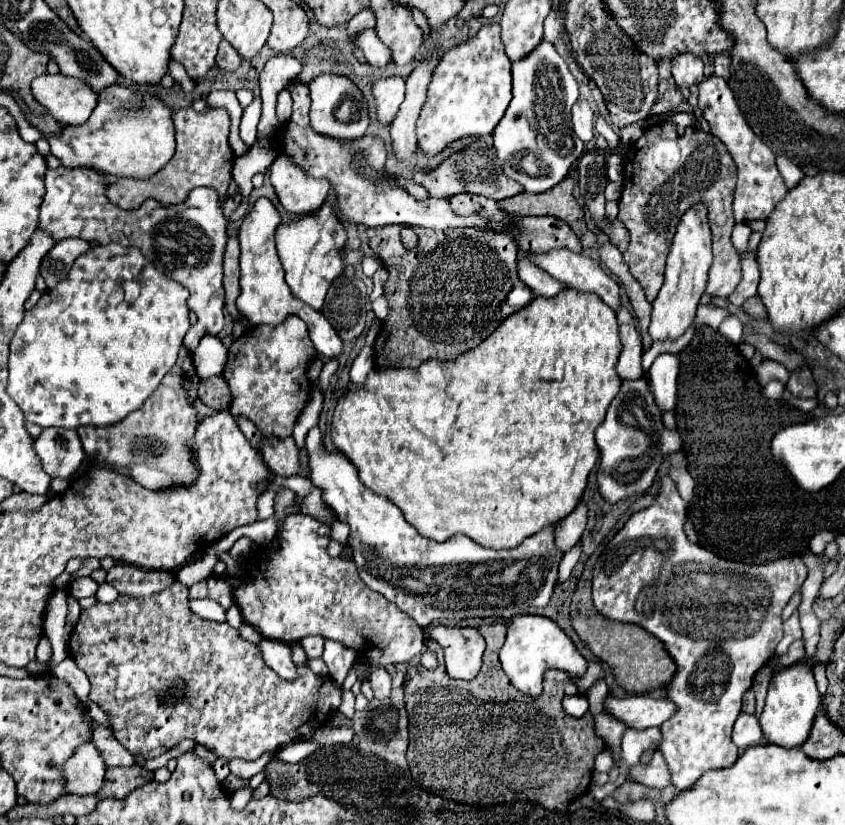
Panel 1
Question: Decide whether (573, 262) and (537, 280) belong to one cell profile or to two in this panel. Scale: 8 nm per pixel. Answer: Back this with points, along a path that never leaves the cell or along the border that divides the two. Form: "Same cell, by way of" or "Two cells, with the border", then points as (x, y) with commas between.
Two cells, with the border (525, 260), (529, 261), (531, 265), (537, 266), (540, 270), (546, 271), (546, 274), (551, 275), (558, 282), (564, 283), (566, 288)

